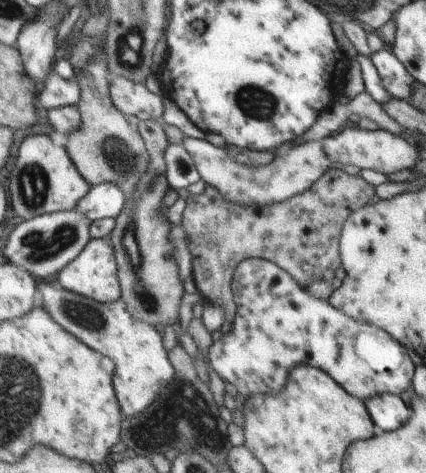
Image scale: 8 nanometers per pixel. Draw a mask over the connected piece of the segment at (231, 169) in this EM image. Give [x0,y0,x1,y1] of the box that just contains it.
[182,136,332,205]

